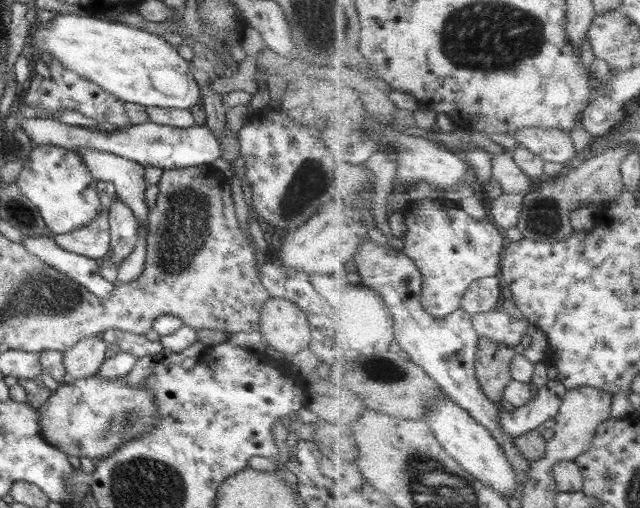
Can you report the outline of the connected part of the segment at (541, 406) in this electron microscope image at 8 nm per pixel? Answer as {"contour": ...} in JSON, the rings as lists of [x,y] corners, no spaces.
{"contour":[[[557,378],[540,384],[537,394],[527,405],[513,411],[499,408],[498,416],[502,429],[515,438],[540,429],[542,423],[555,419],[567,392],[566,385]]]}

